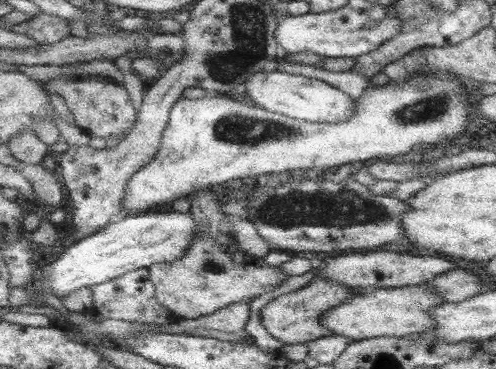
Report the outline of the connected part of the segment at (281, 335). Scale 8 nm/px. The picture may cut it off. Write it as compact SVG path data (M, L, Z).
M313 277L311 282L301 289L282 295L260 309L261 322L264 328L274 338L281 340L285 344L302 344L309 340L316 340L323 336L330 336L333 330L323 326L321 316L327 310L334 309L342 305L344 301L356 297L356 294L334 280L324 277Z

